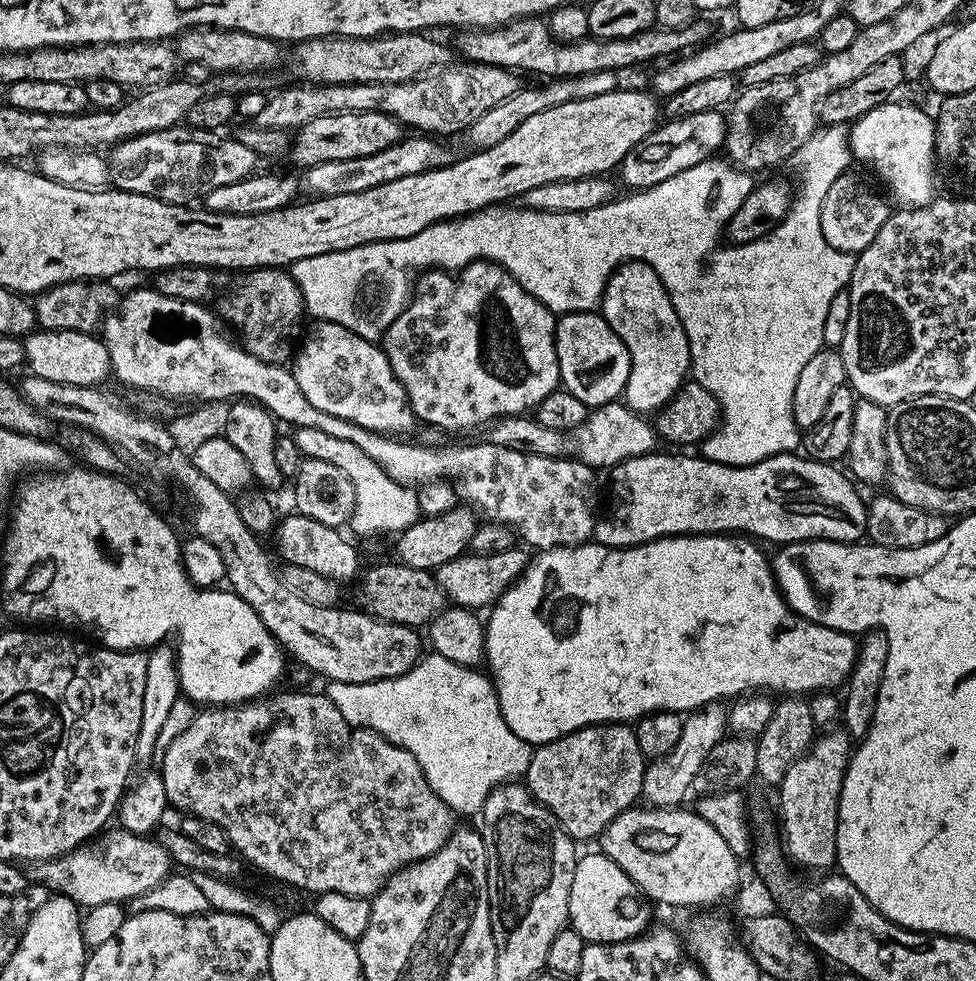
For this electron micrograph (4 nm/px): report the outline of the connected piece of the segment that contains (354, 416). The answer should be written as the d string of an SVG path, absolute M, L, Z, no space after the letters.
M316 320L313 325L312 329L307 329L291 365L298 390L306 394L310 406L381 434L406 434L402 432L417 427L418 421L408 406L406 390L402 382L398 382L379 343L362 338L334 322Z

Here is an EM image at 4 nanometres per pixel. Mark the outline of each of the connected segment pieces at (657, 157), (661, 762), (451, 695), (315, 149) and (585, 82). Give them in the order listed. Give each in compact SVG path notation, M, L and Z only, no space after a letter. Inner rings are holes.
M720 110L669 119L626 154L618 169L619 183L624 183L628 190L658 186L658 182L666 182L666 178L674 178L674 174L682 174L682 170L690 170L690 166L698 166L698 162L713 159L719 153L716 151L724 148L724 135L727 133L728 121Z
M723 703L708 704L704 708L697 708L684 716L682 734L678 734L678 743L670 754L651 761L645 767L640 791L643 803L649 808L674 808L685 803L684 795L692 792L692 783L702 770L702 762L706 762L706 754L718 746L720 740L725 739L728 732L728 710Z
M424 654L409 672L398 678L365 684L331 682L327 685L326 694L330 702L342 710L342 718L346 718L346 722L374 730L382 734L382 738L394 742L394 746L414 754L414 762L422 766L422 774L426 774L426 782L430 782L430 790L434 790L434 794L438 794L438 798L442 798L442 802L446 802L457 817L475 817L496 787L519 781L527 773L534 751L533 745L522 742L522 738L506 726L506 718L502 718L502 710L498 706L496 687L481 672L466 664L450 662L450 658Z
M331 113L314 118L292 136L290 160L300 170L313 168L322 162L342 162L342 158L366 158L366 154L378 154L386 146L394 146L402 138L402 125L394 117L384 113Z
M595 72L581 76L552 78L541 83L544 84L541 88L521 86L514 94L510 94L510 98L506 98L506 102L494 106L494 110L486 110L486 114L478 117L467 128L466 137L472 144L470 146L478 150L498 146L498 142L502 142L502 138L514 134L514 130L518 130L518 126L522 126L522 122L526 122L526 118L531 118L534 114L542 114L542 110L550 110L550 106L562 106L562 102L574 102L582 98L598 98L598 94L610 94L617 91L616 79L618 79L617 73Z

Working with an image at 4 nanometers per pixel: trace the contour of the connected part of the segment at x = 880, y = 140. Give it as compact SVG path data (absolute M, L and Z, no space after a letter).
M889 102L862 114L855 124L851 125L849 146L852 149L853 157L857 161L865 160L874 171L880 175L880 180L888 184L892 191L891 199L897 200L897 205L906 208L917 208L926 206L931 200L937 199L936 192L936 164L938 157L936 154L936 121L931 115L927 116L920 108L915 108L912 104L896 104Z

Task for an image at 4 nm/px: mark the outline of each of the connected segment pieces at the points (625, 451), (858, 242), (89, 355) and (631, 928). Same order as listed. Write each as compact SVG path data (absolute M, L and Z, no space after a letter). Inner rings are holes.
M623 402L603 404L601 408L591 409L585 420L570 436L575 459L590 465L593 470L611 470L617 464L625 464L630 458L646 455L657 447L658 437L655 427L644 420L647 419L641 413L632 411Z
M847 170L840 177L834 178L834 186L826 190L826 198L822 202L822 234L830 246L839 252L858 254L874 242L878 230L887 222L890 215L889 201L879 196L872 189L868 180L863 180L855 170Z
M48 329L34 330L27 334L24 341L25 365L31 375L63 385L97 387L111 373L109 351L101 337L93 333Z
M593 850L577 859L568 918L570 927L585 942L613 944L639 936L650 924L648 907L649 901L638 891L636 883L603 852Z

